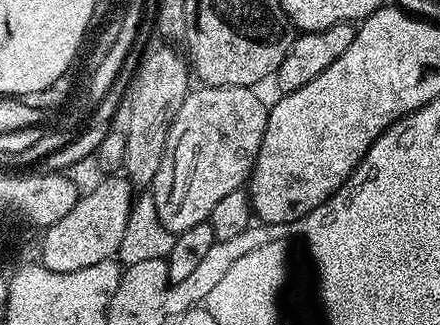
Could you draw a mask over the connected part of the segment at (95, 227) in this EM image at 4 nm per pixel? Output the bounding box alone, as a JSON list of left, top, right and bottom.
[39,175,135,273]

